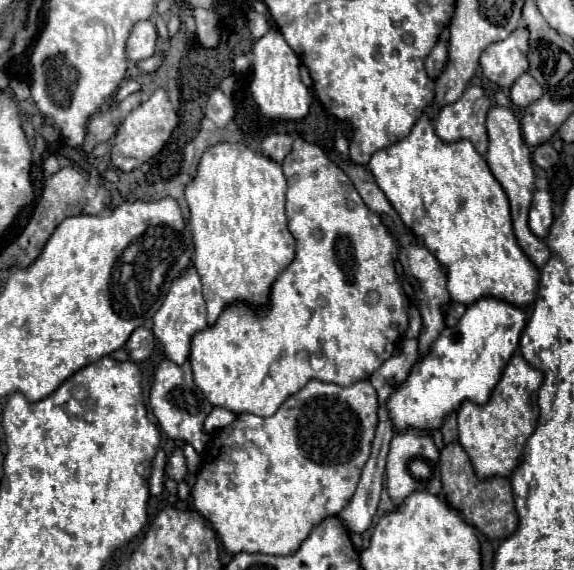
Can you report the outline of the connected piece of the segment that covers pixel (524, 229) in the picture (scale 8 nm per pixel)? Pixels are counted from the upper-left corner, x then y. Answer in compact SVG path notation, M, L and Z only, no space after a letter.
M492 106L488 112L488 138L490 138L490 146L488 146L488 154L486 154L486 162L492 170L492 174L496 176L496 180L502 184L504 192L510 198L510 210L512 210L512 224L514 224L514 236L520 244L520 248L524 250L524 254L538 266L542 268L546 264L546 260L550 258L550 250L546 248L544 242L540 242L528 228L528 210L534 198L534 170L532 170L532 160L530 160L530 148L526 146L524 138L522 138L522 130L520 130L520 122L516 120L516 116L508 110L508 108L500 108L500 106Z

